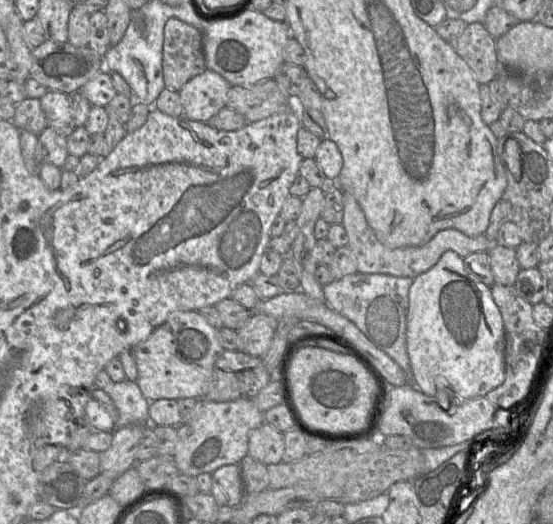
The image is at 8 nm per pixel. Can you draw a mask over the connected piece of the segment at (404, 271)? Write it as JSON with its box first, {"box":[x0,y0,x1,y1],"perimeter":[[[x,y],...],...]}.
{"box":[342,192,495,278],"perimeter":[[[343,192],[343,197],[344,216],[342,224],[348,235],[347,246],[351,249],[357,260],[357,270],[360,273],[389,274],[398,277],[415,278],[432,268],[447,250],[452,250],[460,257],[465,258],[475,252],[488,253],[495,243],[495,241],[489,241],[484,234],[470,237],[457,229],[448,228],[439,231],[430,241],[422,246],[390,249],[378,240],[355,197],[348,192]]]}

